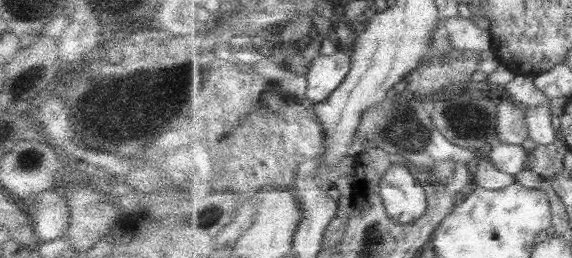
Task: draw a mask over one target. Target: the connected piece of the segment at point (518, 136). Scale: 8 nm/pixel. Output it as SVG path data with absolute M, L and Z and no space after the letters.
M501 100L499 104L499 138L502 143L523 145L530 137L527 111L524 105Z

